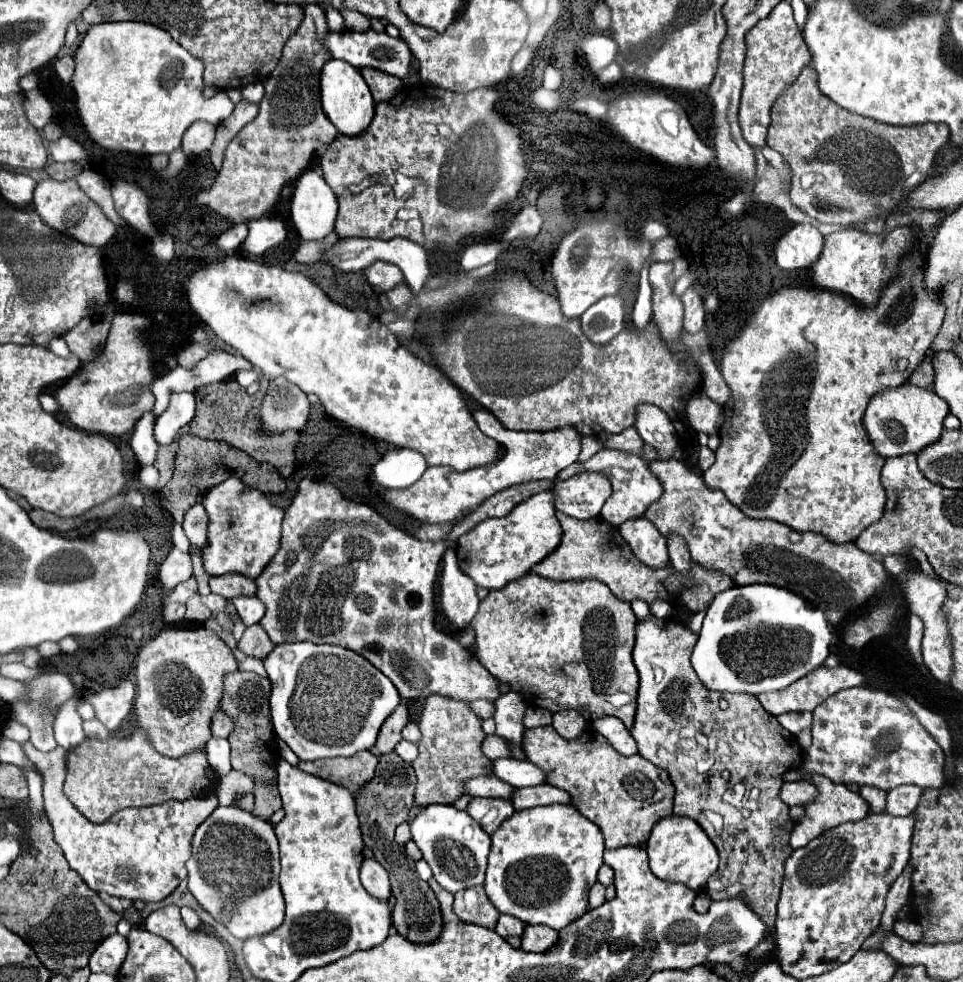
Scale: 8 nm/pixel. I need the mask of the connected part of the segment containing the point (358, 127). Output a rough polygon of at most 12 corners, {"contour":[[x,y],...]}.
{"contour":[[329,60],[321,106],[345,136],[361,134],[375,102],[361,72]]}

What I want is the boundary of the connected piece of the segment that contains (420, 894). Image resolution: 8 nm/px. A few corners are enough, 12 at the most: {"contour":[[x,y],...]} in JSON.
{"contour":[[379,758],[357,798],[365,846],[389,872],[393,926],[413,944],[441,936],[439,902],[393,840],[415,772]]}

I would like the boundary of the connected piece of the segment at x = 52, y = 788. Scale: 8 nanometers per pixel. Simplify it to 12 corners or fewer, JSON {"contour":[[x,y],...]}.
{"contour":[[67,750],[23,752],[69,866],[95,892],[161,902],[217,796],[91,824],[63,794]]}

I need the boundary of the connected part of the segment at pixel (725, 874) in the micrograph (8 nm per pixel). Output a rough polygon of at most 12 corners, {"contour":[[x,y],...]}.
{"contour":[[637,620],[631,736],[719,850],[711,900],[773,928],[801,748],[705,690],[697,634]]}

